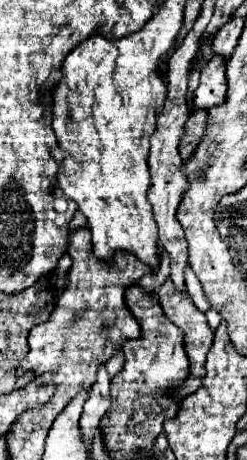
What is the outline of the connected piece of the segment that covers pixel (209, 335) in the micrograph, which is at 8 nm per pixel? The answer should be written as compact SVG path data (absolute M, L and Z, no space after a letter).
M166 279L166 283L160 287L158 291L158 297L160 297L160 303L162 303L162 309L166 313L166 317L184 331L184 349L186 349L186 355L190 359L190 377L186 383L182 383L182 389L178 391L178 397L186 397L190 393L194 393L198 389L198 385L202 383L204 375L206 375L206 369L204 369L204 363L206 363L206 353L212 345L212 339L214 339L214 333L210 331L208 323L206 323L206 317L204 313L194 305L194 301L190 299L190 293L178 293L178 289L174 289L174 283L170 279Z

